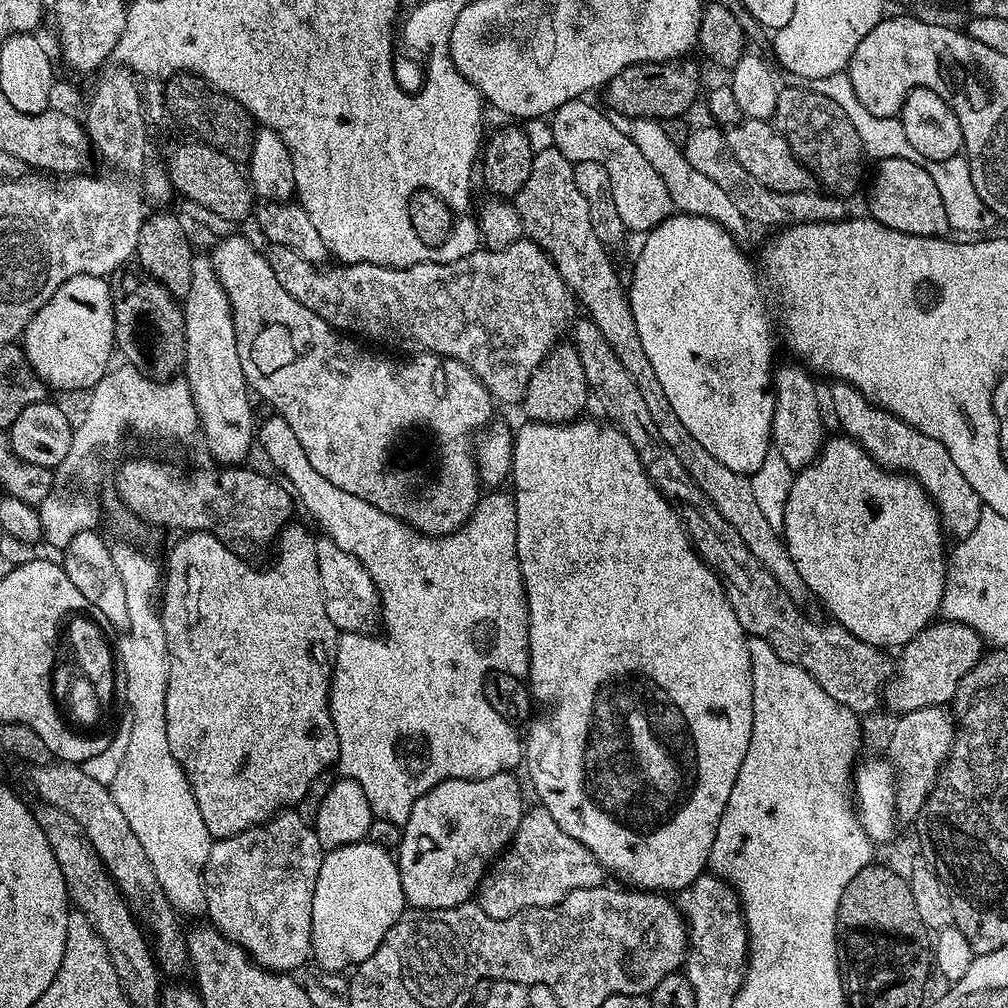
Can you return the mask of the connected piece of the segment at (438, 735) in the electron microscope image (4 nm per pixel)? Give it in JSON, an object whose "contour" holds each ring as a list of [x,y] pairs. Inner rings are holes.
{"contour":[[[275,414],[269,416],[269,420],[265,424],[263,421],[258,428],[259,447],[260,444],[264,447],[269,462],[281,472],[279,475],[290,485],[295,499],[299,503],[301,500],[304,503],[305,510],[316,519],[316,524],[320,527],[319,531],[323,535],[329,536],[334,542],[334,546],[338,546],[338,550],[346,550],[346,554],[358,558],[358,562],[364,564],[364,569],[370,574],[374,586],[380,592],[381,617],[386,615],[386,584],[410,584],[408,590],[414,590],[414,588],[422,590],[422,628],[420,628],[420,620],[416,620],[412,616],[402,616],[396,622],[392,622],[390,631],[386,633],[386,641],[372,636],[376,634],[357,634],[354,632],[343,633],[336,641],[336,662],[332,669],[332,684],[328,687],[328,712],[332,716],[334,730],[338,734],[336,764],[339,765],[339,768],[341,767],[339,775],[345,780],[353,780],[362,788],[362,794],[366,794],[366,802],[372,807],[373,817],[389,820],[391,824],[402,826],[410,818],[410,810],[414,806],[414,802],[419,797],[424,796],[434,785],[440,784],[444,780],[477,780],[478,778],[490,778],[499,772],[519,769],[522,762],[517,760],[516,756],[512,756],[512,760],[508,760],[508,748],[516,748],[516,744],[496,744],[496,732],[472,732],[472,704],[480,704],[480,694],[484,691],[484,683],[480,680],[480,672],[509,672],[521,678],[528,675],[528,599],[524,593],[524,579],[520,573],[518,554],[516,553],[518,522],[516,521],[515,499],[509,493],[507,496],[504,490],[489,491],[487,494],[481,495],[480,501],[476,504],[476,509],[457,532],[451,532],[449,536],[425,536],[423,532],[417,532],[416,529],[411,528],[404,521],[370,506],[370,502],[366,502],[354,494],[346,494],[346,490],[338,490],[338,486],[334,486],[334,482],[326,482],[326,478],[322,478],[322,474],[318,474],[318,470],[314,470],[314,466],[310,466],[310,460],[306,458],[306,452],[302,450],[302,444],[298,442],[294,430],[290,430],[286,418]],[[418,686],[434,686],[434,726],[428,720],[424,720],[424,714],[422,714],[424,710],[422,708],[418,708],[418,714],[416,714],[416,704],[418,706],[422,704],[420,700],[416,702]],[[432,728],[434,728],[434,768],[432,768],[432,772],[430,772],[430,768],[422,768],[418,772],[419,775],[414,778],[404,769],[403,762],[396,757],[396,743],[403,736],[413,736],[414,738],[419,736],[421,732],[432,732]],[[464,732],[472,732],[472,736],[476,736],[476,744],[460,744],[460,740],[464,740]],[[468,748],[480,748],[480,752],[472,752],[472,756],[468,756]]]}

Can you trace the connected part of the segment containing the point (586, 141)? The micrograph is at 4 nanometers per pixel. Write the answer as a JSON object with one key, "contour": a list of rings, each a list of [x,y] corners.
{"contour":[[[584,98],[571,100],[552,113],[551,143],[573,164],[598,162],[598,166],[606,166],[618,218],[622,218],[629,233],[647,234],[657,228],[667,216],[673,215],[670,190],[666,190],[666,182],[658,178],[658,170],[654,170],[654,166],[646,162],[642,150],[634,146],[631,135],[625,129],[623,132],[611,115],[603,116],[594,105],[587,104],[588,102]]]}

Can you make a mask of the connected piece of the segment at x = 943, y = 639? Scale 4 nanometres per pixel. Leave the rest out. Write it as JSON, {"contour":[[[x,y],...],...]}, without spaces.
{"contour":[[[937,619],[899,649],[898,667],[882,693],[883,703],[889,704],[896,714],[947,705],[956,695],[962,678],[979,662],[985,648],[985,641],[970,626],[956,620]]]}

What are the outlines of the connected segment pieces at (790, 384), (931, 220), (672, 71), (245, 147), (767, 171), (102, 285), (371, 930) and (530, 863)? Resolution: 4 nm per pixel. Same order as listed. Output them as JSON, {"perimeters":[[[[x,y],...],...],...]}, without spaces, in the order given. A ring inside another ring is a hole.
{"perimeters":[[[[791,362],[775,369],[774,391],[776,405],[772,419],[772,443],[774,451],[782,456],[793,470],[810,466],[824,446],[824,420],[820,417],[820,396],[816,393],[813,373],[803,363]]],[[[891,156],[875,165],[876,177],[872,180],[872,189],[868,192],[868,208],[871,219],[890,226],[890,230],[902,230],[902,234],[915,236],[949,235],[950,229],[946,218],[946,205],[934,178],[926,174],[923,163],[907,160],[905,156]]],[[[692,58],[669,60],[663,64],[635,64],[624,68],[603,89],[604,100],[613,108],[611,111],[617,117],[628,116],[632,120],[659,120],[669,122],[675,116],[680,116],[696,100],[696,91],[700,88],[700,68],[692,61]]],[[[178,72],[163,81],[164,107],[193,132],[193,137],[199,138],[211,148],[217,148],[237,162],[247,161],[252,152],[254,121],[252,116],[239,104],[231,94],[225,94],[208,85],[198,76],[190,72]]],[[[744,118],[740,123],[731,125],[726,135],[734,158],[738,158],[738,162],[742,162],[742,167],[746,169],[746,174],[758,178],[762,186],[775,192],[806,192],[817,187],[815,176],[795,156],[786,138],[774,123]]],[[[75,276],[62,282],[54,298],[32,315],[22,337],[30,366],[49,389],[81,394],[110,371],[115,342],[112,290],[103,276]]],[[[370,840],[329,849],[319,867],[311,902],[312,958],[317,967],[344,972],[348,967],[373,959],[382,938],[406,910],[407,900],[402,890],[400,868],[395,857],[383,845]]],[[[543,806],[529,807],[512,842],[492,861],[480,879],[478,903],[490,918],[510,918],[527,908],[552,908],[566,894],[583,888],[599,888],[605,883],[604,867],[582,842],[570,838]]]]}

